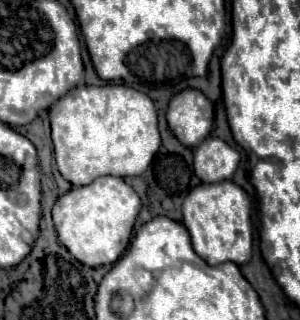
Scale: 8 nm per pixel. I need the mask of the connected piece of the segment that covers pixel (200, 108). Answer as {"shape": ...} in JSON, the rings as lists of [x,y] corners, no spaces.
{"shape":[[[186,88],[170,100],[166,118],[174,136],[184,146],[194,148],[210,134],[214,122],[214,106],[200,90]]]}

